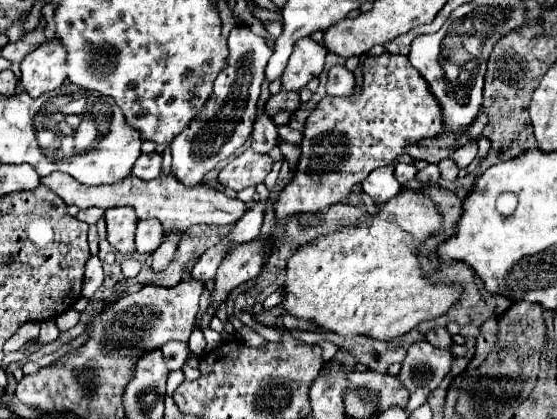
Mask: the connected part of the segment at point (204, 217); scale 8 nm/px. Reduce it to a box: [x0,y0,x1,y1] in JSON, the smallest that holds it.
[41,173,245,233]

